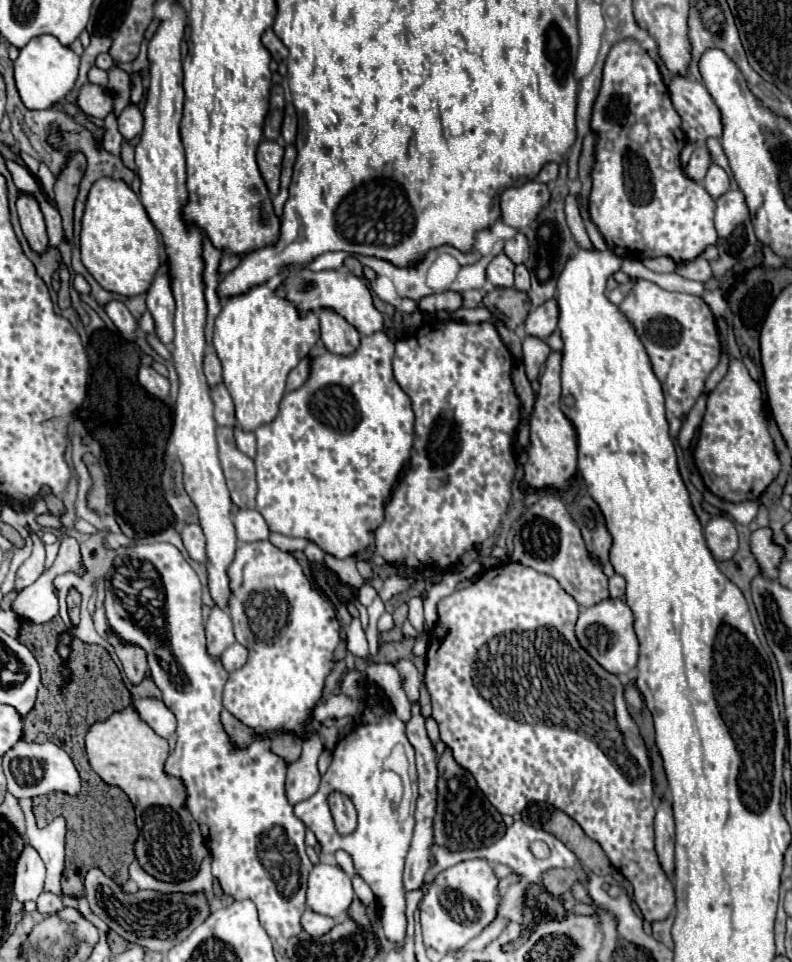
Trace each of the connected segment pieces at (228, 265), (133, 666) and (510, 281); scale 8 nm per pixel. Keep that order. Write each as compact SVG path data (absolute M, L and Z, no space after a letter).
M224 253L224 255L220 257L220 275L230 273L230 271L238 265L238 261L240 261L240 257L236 257L236 255L232 255L232 253Z
M106 629L106 635L108 635L108 641L112 643L118 659L122 661L124 673L132 679L132 683L140 683L148 669L144 649L140 649L138 645L128 645L128 643L120 641L120 637L116 637L116 633L112 633L112 629Z
M500 253L492 259L486 269L486 277L494 287L512 287L514 285L514 263L508 259L506 253Z

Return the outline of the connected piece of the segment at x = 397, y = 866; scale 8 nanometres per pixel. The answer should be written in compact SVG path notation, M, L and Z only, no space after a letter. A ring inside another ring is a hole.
M376 705L376 717L378 723L364 725L364 721L356 723L350 733L346 733L334 753L332 763L328 771L322 775L320 789L294 805L296 817L310 829L318 843L322 845L322 853L336 853L338 849L346 851L354 859L356 873L370 885L374 891L378 903L380 903L380 923L382 933L386 939L394 943L402 943L406 935L406 899L404 899L404 887L402 887L402 869L404 869L404 857L408 853L410 841L412 841L412 829L414 819L398 819L398 811L394 809L402 799L402 779L394 773L384 769L384 759L392 753L396 743L402 743L406 749L406 757L410 761L410 773L414 775L414 749L404 737L404 723L390 713L386 705ZM332 791L340 791L352 799L358 811L358 827L354 835L338 835L330 809L328 809L328 795Z

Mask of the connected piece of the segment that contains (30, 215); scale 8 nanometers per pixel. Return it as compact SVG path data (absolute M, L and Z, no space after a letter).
M20 195L20 199L16 201L16 209L18 209L24 237L28 239L34 253L42 255L48 249L48 235L46 235L46 225L44 225L38 203L32 197Z

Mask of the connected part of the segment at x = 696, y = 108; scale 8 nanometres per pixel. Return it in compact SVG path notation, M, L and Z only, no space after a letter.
M672 77L670 97L682 119L684 135L690 143L704 143L706 137L720 139L720 109L702 83L690 77Z

